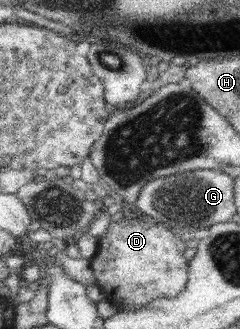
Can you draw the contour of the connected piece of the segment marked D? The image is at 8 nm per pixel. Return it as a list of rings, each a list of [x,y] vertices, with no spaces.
[[[124,218],[110,221],[105,233],[99,237],[100,250],[91,261],[91,269],[97,279],[102,293],[108,301],[113,302],[119,311],[133,311],[149,305],[156,299],[166,297],[171,299],[179,297],[188,288],[190,280],[190,260],[185,257],[187,251],[187,237],[183,232],[175,232],[173,229],[161,223],[156,223],[148,218]]]

